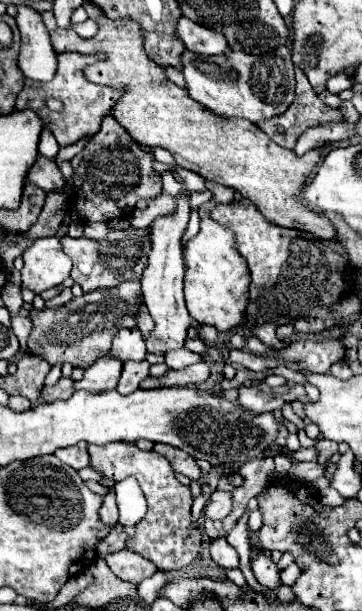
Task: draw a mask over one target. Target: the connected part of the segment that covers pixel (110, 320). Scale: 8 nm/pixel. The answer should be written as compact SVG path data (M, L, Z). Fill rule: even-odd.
M126 280L116 288L94 290L72 298L60 308L44 308L42 312L32 312L34 330L28 338L28 350L42 360L54 364L72 364L74 368L88 368L98 358L106 356L112 346L112 338L120 328L136 328L138 308L144 304L140 292L140 280Z

